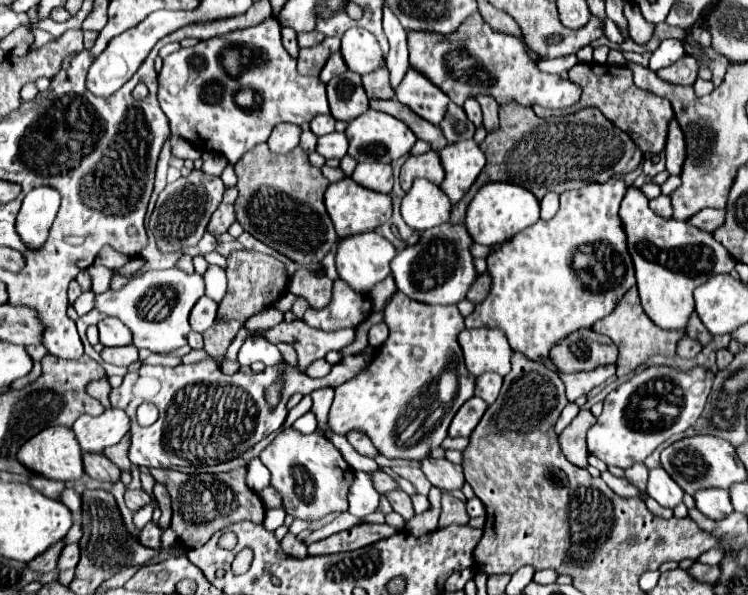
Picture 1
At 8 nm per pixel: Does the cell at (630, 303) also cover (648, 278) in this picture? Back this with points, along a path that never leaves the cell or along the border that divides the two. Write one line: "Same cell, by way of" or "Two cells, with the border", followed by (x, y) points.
Two cells, with the border (637, 286), (641, 304), (646, 315), (660, 329), (665, 329), (666, 331), (685, 330)

